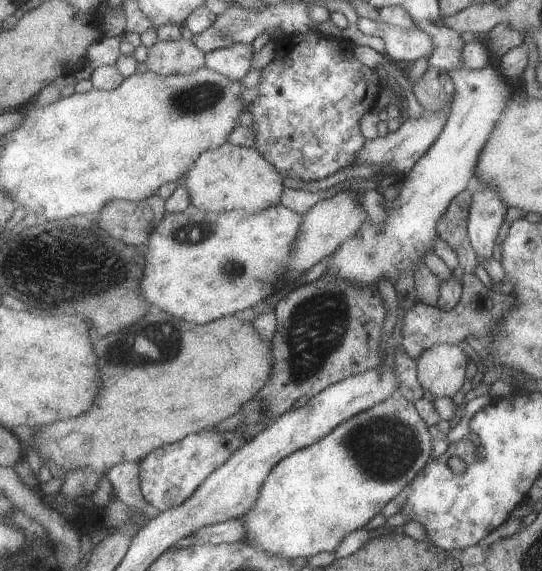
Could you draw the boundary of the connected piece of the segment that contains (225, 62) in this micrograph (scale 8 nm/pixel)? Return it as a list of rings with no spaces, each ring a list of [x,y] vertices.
[[[239,44],[208,54],[208,67],[233,81],[241,81],[252,71],[255,48]]]

